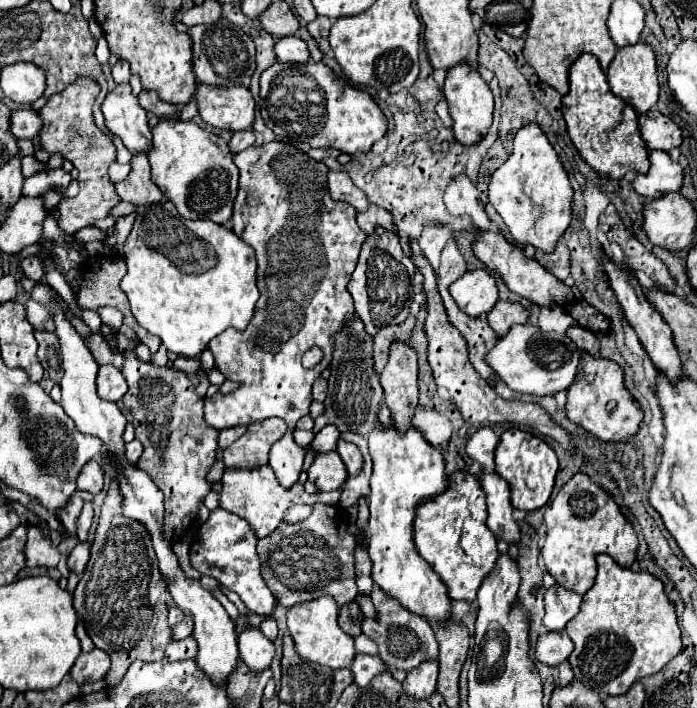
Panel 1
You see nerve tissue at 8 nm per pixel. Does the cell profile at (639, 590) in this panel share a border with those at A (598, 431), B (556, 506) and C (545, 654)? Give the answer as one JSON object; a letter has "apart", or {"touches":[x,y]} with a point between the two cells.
{"A":"apart","B":{"touches":[596,567]},"C":{"touches":[572,642]}}

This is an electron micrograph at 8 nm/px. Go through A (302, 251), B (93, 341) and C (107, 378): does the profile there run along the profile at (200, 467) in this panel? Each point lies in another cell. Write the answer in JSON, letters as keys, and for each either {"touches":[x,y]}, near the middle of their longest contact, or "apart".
{"A":{"touches":[204,418]},"B":{"touches":[123,362]},"C":{"touches":[126,383]}}

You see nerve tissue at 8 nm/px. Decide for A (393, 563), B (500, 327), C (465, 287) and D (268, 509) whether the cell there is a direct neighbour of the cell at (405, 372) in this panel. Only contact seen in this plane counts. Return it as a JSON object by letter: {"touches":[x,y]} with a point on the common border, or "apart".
{"A":{"touches":[398,432]},"B":"apart","C":"apart","D":"apart"}

